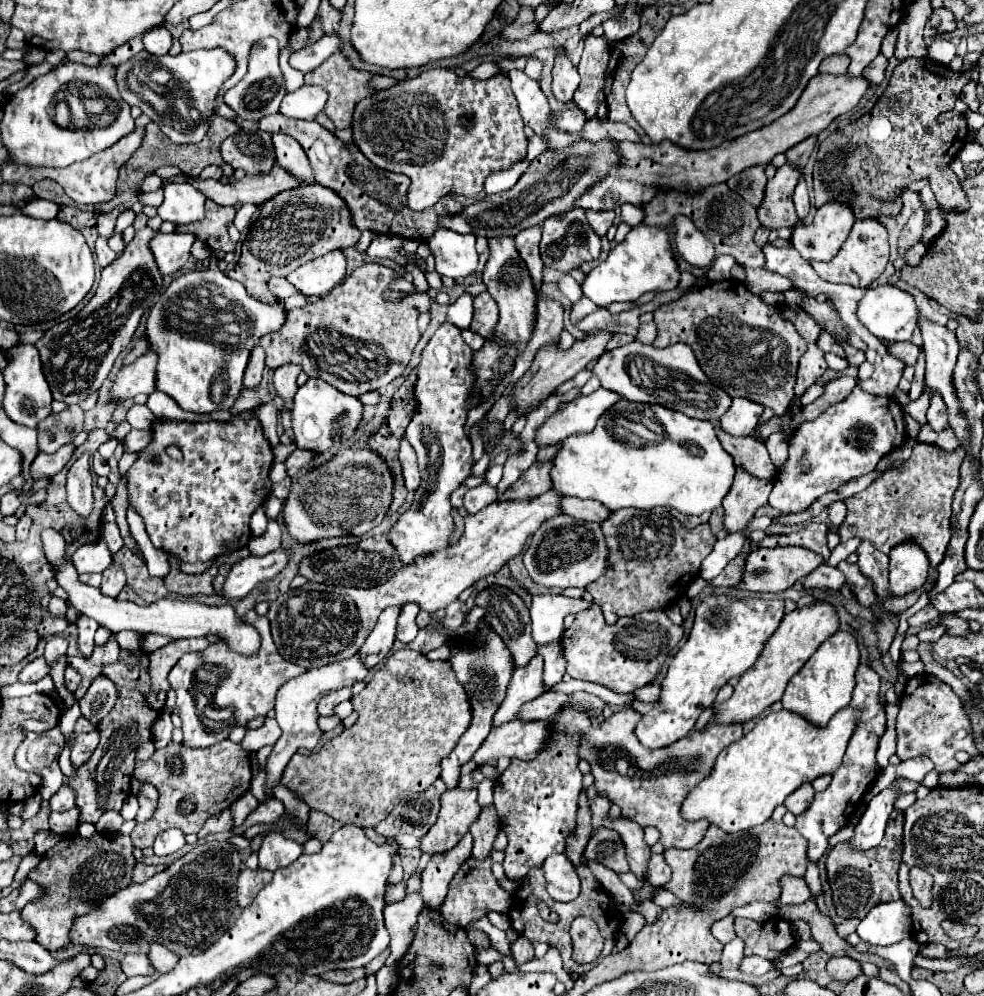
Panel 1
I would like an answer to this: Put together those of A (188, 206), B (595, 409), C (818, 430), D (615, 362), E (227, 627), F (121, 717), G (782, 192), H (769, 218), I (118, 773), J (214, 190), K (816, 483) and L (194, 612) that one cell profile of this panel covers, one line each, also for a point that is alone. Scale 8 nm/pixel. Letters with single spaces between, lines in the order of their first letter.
A
B
C K
D
E L
F I
G H
J

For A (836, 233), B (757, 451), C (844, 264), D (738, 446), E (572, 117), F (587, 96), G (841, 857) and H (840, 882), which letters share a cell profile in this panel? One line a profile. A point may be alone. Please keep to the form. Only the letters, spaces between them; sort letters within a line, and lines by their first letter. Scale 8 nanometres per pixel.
A
B D
C
E
F
G H

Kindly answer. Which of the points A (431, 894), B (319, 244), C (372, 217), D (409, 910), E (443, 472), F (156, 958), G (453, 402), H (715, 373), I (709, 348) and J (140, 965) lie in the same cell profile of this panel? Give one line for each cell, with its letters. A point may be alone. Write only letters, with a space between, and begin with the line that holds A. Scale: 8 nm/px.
A
B
C
D
E G
F
H I
J

